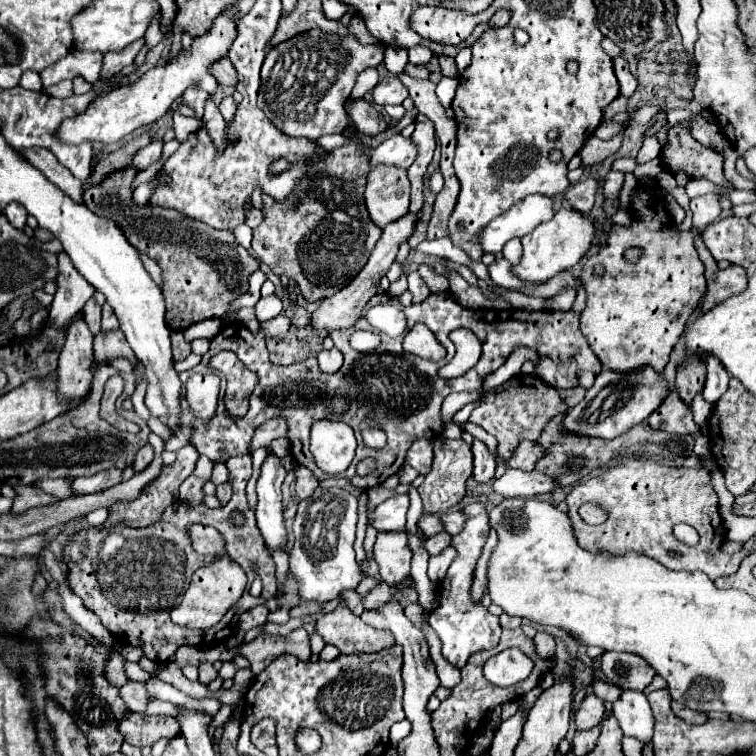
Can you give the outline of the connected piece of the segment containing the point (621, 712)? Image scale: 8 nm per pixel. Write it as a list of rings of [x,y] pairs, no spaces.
[[[622,692],[620,700],[614,702],[614,716],[626,736],[640,740],[644,746],[652,740],[654,716],[642,692]]]

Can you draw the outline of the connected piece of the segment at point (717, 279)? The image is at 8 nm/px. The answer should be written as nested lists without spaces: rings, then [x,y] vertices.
[[[694,232],[694,240],[696,240],[696,250],[706,266],[706,280],[708,280],[708,290],[706,290],[700,310],[708,312],[718,302],[722,302],[730,296],[736,296],[740,290],[744,290],[744,268],[730,266],[726,270],[720,270],[718,262],[714,260],[714,256],[710,254],[710,250],[706,248],[706,244],[702,242],[702,238],[696,232]]]

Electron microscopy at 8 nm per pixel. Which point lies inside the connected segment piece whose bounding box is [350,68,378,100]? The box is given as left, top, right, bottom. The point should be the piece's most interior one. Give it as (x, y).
(367, 81)

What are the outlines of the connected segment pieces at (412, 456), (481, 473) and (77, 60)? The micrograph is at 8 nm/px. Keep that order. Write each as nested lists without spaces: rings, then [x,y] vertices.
[[[422,438],[422,440],[416,440],[410,446],[405,458],[405,465],[412,466],[414,470],[418,470],[418,474],[428,474],[433,458],[433,441]]]
[[[474,440],[472,452],[474,452],[474,472],[472,472],[472,478],[476,482],[480,482],[480,484],[492,482],[494,480],[494,472],[496,472],[494,456],[490,456],[486,444],[480,442],[480,440]]]
[[[72,50],[64,58],[60,58],[58,62],[54,62],[46,70],[42,70],[40,78],[42,78],[44,88],[48,88],[52,84],[58,84],[62,80],[74,80],[76,76],[80,76],[86,82],[92,84],[98,78],[100,62],[102,62],[102,54]]]

